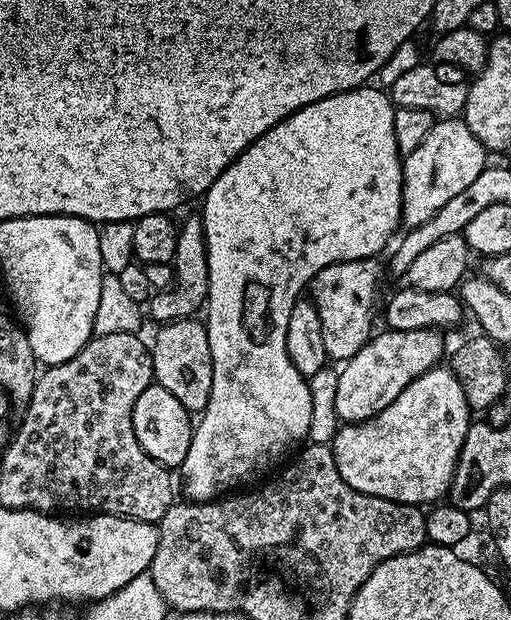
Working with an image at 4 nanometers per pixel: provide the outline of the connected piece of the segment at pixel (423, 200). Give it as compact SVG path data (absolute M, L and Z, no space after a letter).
M462 118L436 119L433 130L403 162L403 218L408 229L421 226L488 167L489 153Z

